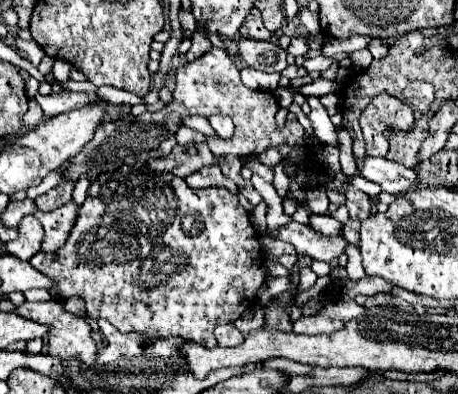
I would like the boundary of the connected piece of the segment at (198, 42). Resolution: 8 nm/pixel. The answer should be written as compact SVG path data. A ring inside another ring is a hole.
M197 28L197 30L195 30L195 36L191 38L191 42L193 42L191 50L185 54L187 62L195 62L197 58L201 58L201 54L205 54L209 48L213 48L213 46L211 46L211 42L207 40L207 36L205 36L205 30L203 30L203 28Z

